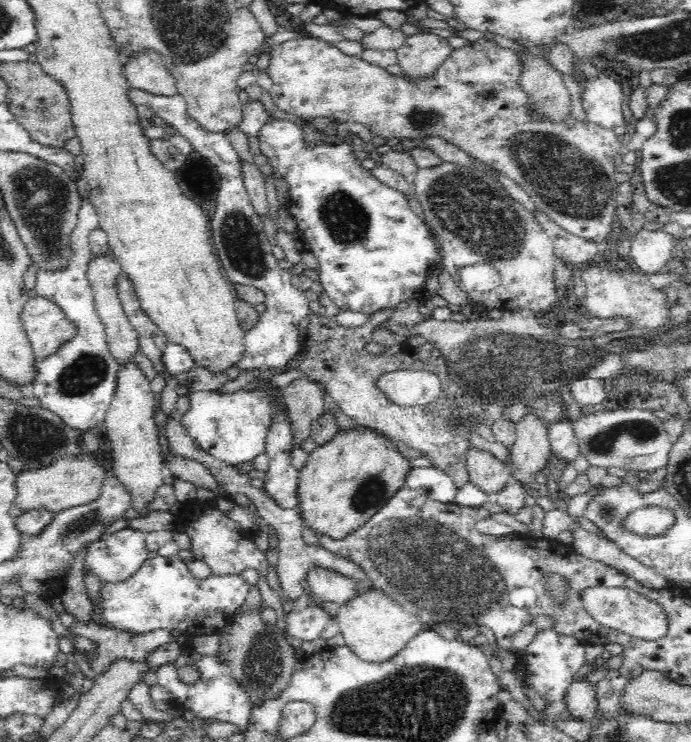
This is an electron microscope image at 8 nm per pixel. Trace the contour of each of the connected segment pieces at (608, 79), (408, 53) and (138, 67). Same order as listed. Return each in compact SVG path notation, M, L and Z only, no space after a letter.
M600 71L598 76L590 76L582 91L582 108L590 124L600 125L607 131L624 126L626 120L622 110L622 86L612 76Z
M425 30L404 38L403 43L395 48L397 64L408 77L425 77L452 53L448 39Z
M154 50L130 56L122 66L129 85L134 88L155 94L156 96L176 96L178 87L174 75L166 68L163 58Z

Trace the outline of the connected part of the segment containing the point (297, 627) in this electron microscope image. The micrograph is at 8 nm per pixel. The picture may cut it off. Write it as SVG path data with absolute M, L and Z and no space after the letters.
M307 607L286 613L286 631L292 638L302 642L312 642L320 638L332 617L322 607Z

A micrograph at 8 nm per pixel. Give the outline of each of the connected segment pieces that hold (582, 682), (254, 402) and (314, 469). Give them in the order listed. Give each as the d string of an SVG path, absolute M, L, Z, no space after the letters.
M581 677L574 681L566 690L566 705L576 720L592 722L597 716L598 694L596 685L588 682L588 679Z
M260 388L234 393L194 392L189 394L190 408L178 416L179 423L204 452L216 460L234 466L252 461L265 452L265 438L270 424L272 397L264 395Z
M352 419L354 428L342 428L325 443L317 446L310 452L305 465L299 470L300 484L298 484L298 497L300 497L300 519L306 522L308 528L331 538L344 538L357 526L362 526L373 514L378 512L405 485L406 476L410 474L412 459L400 451L402 442L390 439L390 435L372 429L372 427L358 425Z

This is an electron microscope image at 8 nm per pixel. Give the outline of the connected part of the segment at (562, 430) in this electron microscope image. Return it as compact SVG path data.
M562 419L549 424L548 438L550 439L551 452L556 458L568 463L573 462L580 455L578 437L569 419Z

